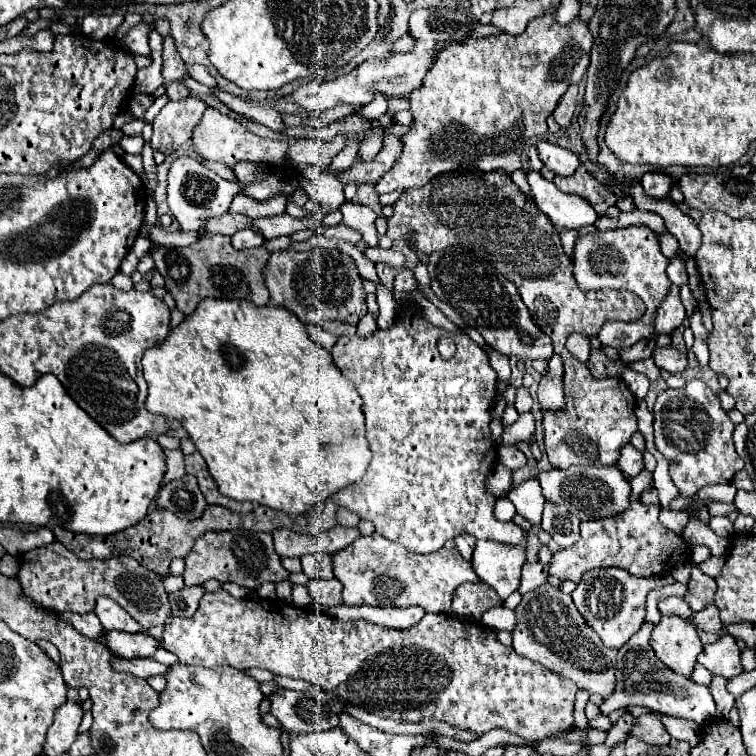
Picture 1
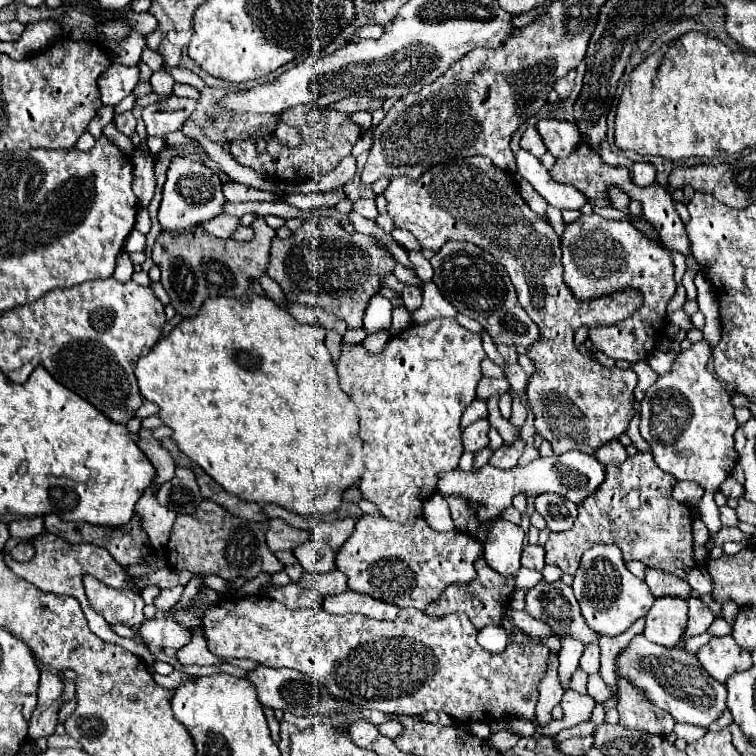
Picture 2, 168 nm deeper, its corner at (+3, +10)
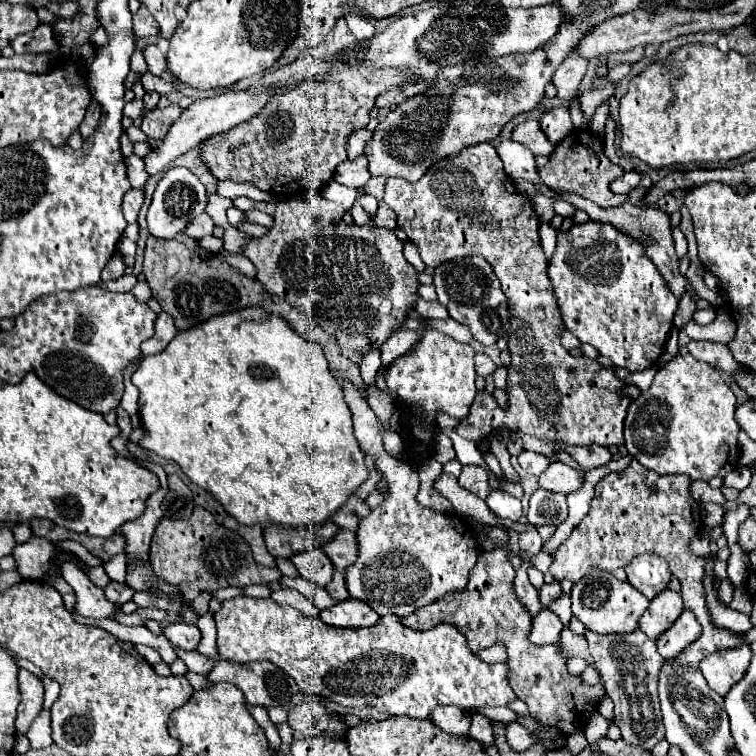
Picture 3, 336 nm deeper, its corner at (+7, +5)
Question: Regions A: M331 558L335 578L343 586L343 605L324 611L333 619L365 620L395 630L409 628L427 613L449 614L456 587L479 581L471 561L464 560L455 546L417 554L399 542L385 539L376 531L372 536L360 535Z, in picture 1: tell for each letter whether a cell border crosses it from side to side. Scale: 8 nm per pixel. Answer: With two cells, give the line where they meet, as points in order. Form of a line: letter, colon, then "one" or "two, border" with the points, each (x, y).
A: two, border (343, 605), (367, 604), (397, 607), (416, 605), (422, 607), (427, 612)

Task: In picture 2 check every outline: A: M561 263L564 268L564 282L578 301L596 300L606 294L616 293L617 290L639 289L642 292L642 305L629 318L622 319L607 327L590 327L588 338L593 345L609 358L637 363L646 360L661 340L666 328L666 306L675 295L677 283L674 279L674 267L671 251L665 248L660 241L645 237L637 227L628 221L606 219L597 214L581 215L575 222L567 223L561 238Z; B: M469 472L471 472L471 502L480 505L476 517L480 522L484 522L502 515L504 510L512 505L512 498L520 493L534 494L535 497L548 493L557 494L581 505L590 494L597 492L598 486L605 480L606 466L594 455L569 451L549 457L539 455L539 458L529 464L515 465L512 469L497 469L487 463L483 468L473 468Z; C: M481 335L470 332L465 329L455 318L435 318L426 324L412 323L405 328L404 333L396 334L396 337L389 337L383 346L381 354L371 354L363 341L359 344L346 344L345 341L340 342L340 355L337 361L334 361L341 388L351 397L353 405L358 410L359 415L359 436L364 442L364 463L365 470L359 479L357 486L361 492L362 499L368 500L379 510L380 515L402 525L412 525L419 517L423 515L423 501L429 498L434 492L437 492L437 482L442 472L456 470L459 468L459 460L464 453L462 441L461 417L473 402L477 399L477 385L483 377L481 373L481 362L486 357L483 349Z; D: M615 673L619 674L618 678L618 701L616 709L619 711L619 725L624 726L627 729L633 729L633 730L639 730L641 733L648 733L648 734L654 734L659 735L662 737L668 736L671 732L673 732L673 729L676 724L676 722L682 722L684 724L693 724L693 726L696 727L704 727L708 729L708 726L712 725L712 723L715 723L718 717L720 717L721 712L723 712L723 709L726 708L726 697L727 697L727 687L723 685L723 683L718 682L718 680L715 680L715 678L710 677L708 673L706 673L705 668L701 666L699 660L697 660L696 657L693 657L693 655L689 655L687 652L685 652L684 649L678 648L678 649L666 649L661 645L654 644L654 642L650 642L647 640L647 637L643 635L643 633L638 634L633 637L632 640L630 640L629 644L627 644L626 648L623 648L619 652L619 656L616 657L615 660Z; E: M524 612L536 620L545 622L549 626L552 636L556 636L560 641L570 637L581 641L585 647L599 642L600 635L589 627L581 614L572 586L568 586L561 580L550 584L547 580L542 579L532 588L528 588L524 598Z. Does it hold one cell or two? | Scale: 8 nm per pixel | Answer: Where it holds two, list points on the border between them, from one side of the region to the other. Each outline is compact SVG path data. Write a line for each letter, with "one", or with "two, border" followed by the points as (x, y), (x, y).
A: one
B: one
C: one
D: two, border (621, 677), (626, 678), (646, 698), (667, 712), (675, 722)
E: one

